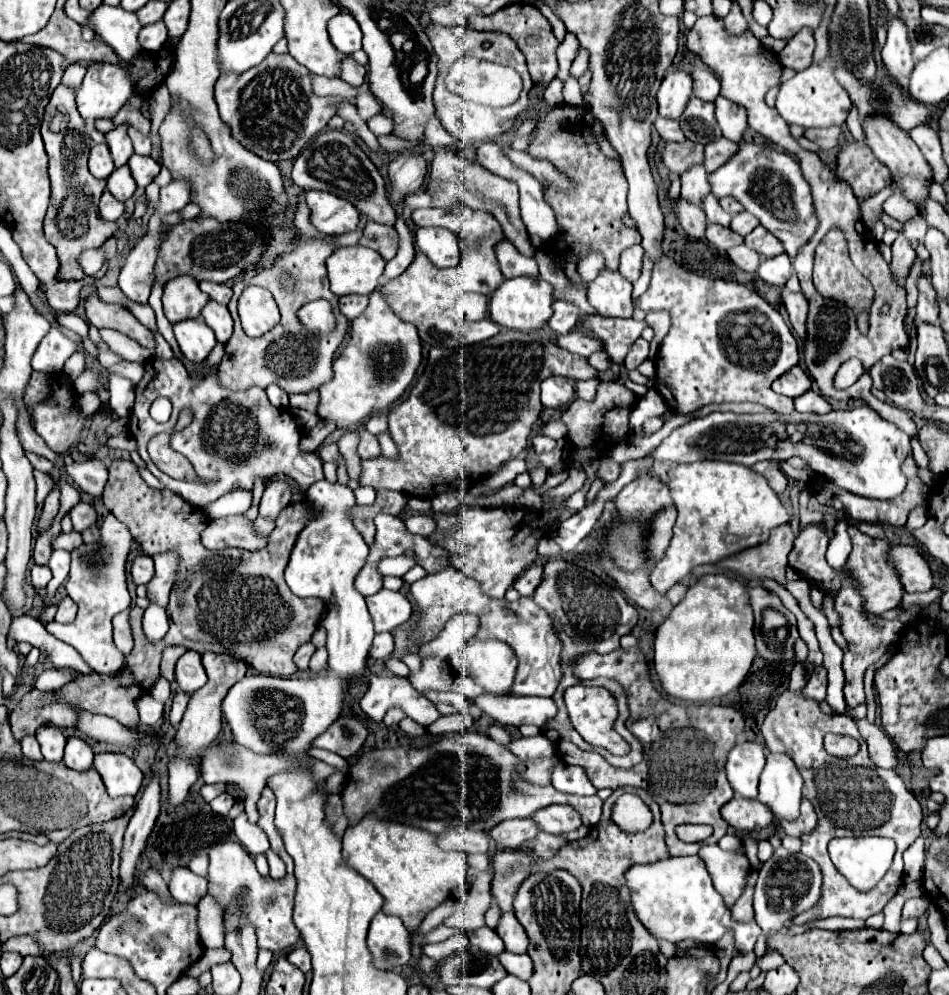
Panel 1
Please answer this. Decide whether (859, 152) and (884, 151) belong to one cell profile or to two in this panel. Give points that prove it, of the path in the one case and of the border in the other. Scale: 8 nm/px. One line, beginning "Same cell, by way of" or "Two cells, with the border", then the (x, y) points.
Two cells, with the border (861, 200), (875, 196), (891, 184), (890, 171), (883, 167), (883, 164), (874, 156), (872, 149), (865, 141)

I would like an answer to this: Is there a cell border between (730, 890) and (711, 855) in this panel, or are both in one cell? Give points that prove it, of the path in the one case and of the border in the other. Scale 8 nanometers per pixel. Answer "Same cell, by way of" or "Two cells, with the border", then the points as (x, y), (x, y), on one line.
Same cell, by way of (720, 873)

